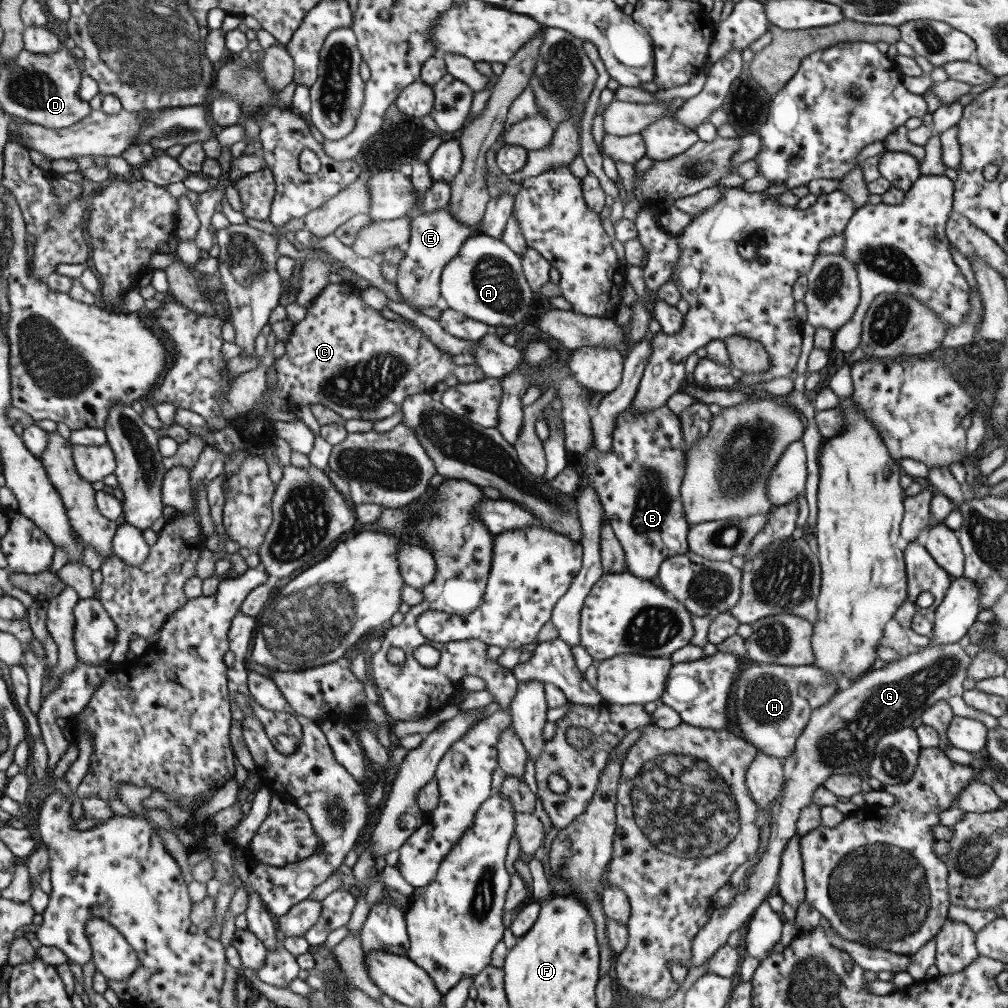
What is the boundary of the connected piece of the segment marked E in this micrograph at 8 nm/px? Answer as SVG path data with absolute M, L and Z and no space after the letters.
M433 210L433 212L421 213L415 216L410 222L410 237L405 243L404 257L397 266L395 288L397 294L404 302L413 308L431 308L434 306L435 300L439 298L439 277L444 264L447 264L453 256L457 254L459 247L463 241L470 235L468 226L457 224L455 218L451 218L451 214L445 210Z

